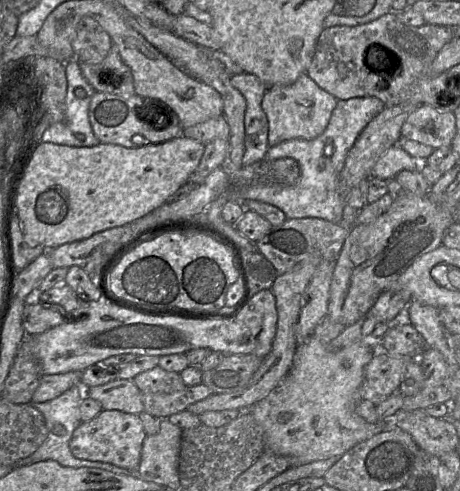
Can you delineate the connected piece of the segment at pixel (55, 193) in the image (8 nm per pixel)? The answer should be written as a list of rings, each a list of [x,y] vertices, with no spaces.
[[[182,134],[168,141],[148,144],[137,148],[128,148],[119,144],[111,143],[99,143],[92,147],[74,147],[51,142],[38,143],[33,149],[31,158],[24,172],[24,176],[19,184],[16,200],[17,215],[25,235],[32,239],[32,241],[38,242],[46,250],[53,250],[65,243],[82,240],[92,236],[94,233],[130,223],[162,205],[169,196],[174,194],[183,184],[185,184],[190,175],[197,168],[204,150],[205,145],[203,143],[198,140],[185,137]]]

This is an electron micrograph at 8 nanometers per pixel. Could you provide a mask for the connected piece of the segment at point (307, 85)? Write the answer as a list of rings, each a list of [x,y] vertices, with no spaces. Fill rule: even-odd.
[[[303,73],[290,85],[268,87],[263,96],[261,107],[268,120],[268,145],[275,146],[291,139],[312,140],[326,129],[337,99],[320,88],[307,73]]]

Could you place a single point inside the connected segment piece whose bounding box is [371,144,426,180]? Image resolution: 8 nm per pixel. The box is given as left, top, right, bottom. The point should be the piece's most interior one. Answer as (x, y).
(395, 159)

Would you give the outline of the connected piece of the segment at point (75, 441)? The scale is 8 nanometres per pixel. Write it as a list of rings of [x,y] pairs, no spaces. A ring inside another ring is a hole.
[[[102,410],[93,419],[82,422],[74,430],[69,446],[72,454],[78,459],[110,463],[137,471],[145,437],[146,433],[139,415],[118,410]]]

